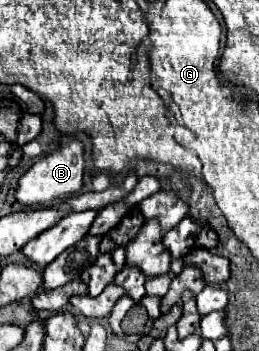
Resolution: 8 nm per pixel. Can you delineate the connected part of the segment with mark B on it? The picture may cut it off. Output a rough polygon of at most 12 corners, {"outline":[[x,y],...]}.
{"outline":[[84,143],[44,155],[20,177],[16,199],[42,205],[78,193]]}

